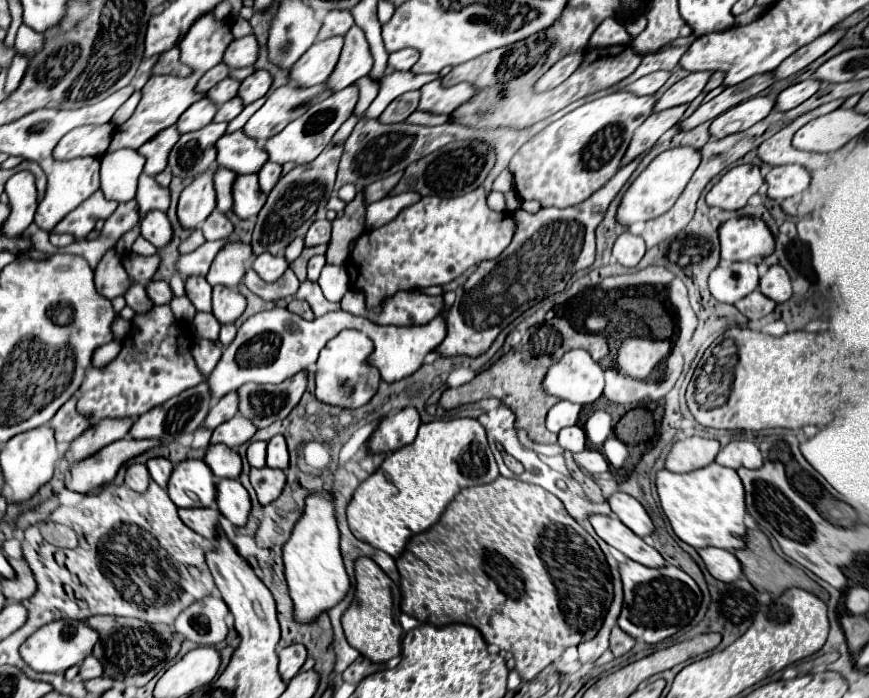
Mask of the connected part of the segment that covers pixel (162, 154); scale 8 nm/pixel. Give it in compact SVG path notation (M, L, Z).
M167 127L167 131L161 131L155 139L147 141L141 149L139 149L139 155L143 155L147 159L145 163L145 169L143 173L155 177L159 175L165 167L167 167L167 157L169 157L169 151L173 149L173 145L179 141L179 131L177 127Z

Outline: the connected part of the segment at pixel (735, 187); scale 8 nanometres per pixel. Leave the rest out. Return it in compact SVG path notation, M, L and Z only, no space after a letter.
M737 165L711 187L707 193L707 205L737 211L747 205L749 197L755 195L761 185L763 175L757 165Z

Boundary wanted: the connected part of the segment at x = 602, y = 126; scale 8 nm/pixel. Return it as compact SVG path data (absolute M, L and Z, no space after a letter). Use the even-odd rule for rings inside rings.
M617 91L587 101L537 133L509 163L521 199L535 199L541 207L557 209L583 203L621 169L619 163L623 161L633 133L653 113L655 103L657 99L653 95L639 97L629 91Z

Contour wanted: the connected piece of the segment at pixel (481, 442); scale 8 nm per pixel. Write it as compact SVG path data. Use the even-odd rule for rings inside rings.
M477 419L423 423L411 447L385 457L381 467L359 485L347 507L347 521L357 539L399 557L413 535L427 531L441 519L463 487L485 485L497 477L497 461Z

